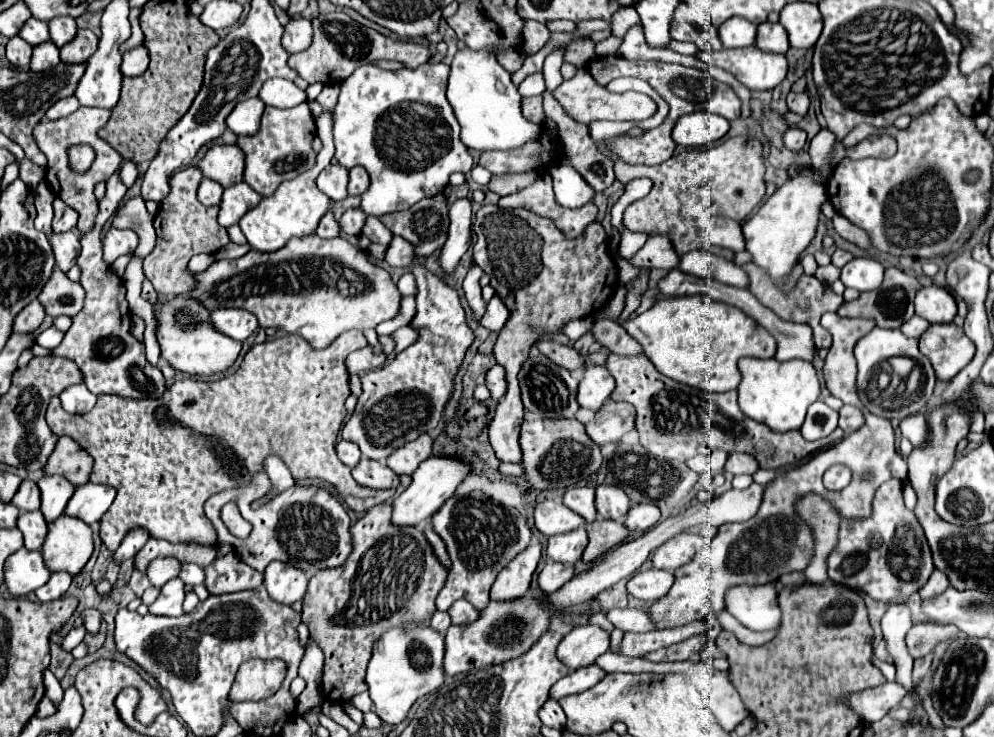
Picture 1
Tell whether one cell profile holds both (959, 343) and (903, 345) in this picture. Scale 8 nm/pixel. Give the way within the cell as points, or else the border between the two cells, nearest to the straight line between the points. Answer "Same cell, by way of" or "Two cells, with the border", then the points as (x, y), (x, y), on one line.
Two cells, with the border (918, 339), (919, 350), (921, 351), (921, 354), (924, 354), (929, 359), (929, 362), (932, 364), (932, 369), (934, 369), (934, 371)

